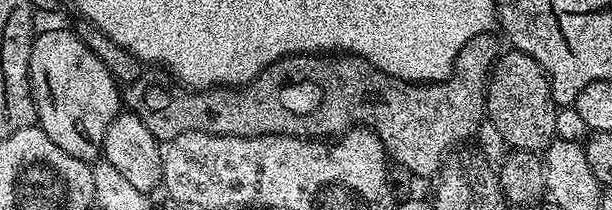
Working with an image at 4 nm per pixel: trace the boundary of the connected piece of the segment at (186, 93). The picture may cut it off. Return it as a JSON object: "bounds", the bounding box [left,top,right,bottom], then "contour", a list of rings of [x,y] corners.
{"bounds":[124,33,500,175],"contour":[[[494,33],[480,35],[474,38],[465,51],[460,52],[456,64],[456,70],[449,79],[443,79],[440,83],[408,83],[404,79],[393,79],[388,73],[384,73],[367,61],[360,59],[357,55],[349,53],[315,53],[313,55],[285,55],[282,59],[277,59],[272,65],[268,65],[259,73],[253,81],[247,83],[245,87],[236,87],[233,89],[187,89],[181,85],[175,85],[173,82],[161,83],[158,79],[146,79],[136,82],[128,91],[125,92],[124,101],[127,108],[134,115],[139,116],[144,125],[148,125],[148,133],[152,133],[159,141],[169,141],[180,137],[180,133],[208,133],[209,135],[223,135],[224,137],[260,137],[261,135],[296,135],[315,141],[323,137],[341,137],[348,131],[355,130],[361,125],[367,131],[373,131],[378,136],[378,140],[384,145],[387,156],[394,159],[406,171],[411,171],[414,175],[432,175],[439,174],[444,160],[449,156],[449,151],[457,145],[461,139],[473,140],[478,134],[480,125],[486,113],[486,85],[488,76],[500,54],[498,48],[499,36]]]}

